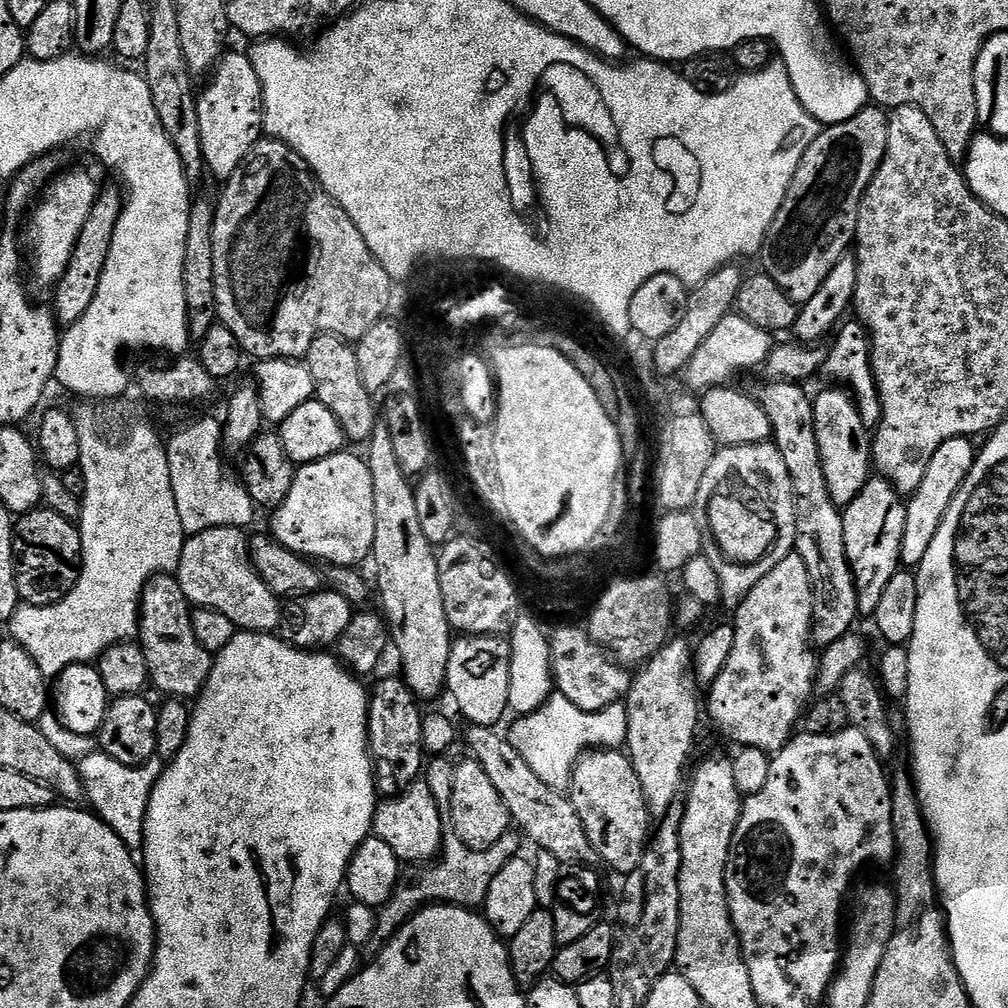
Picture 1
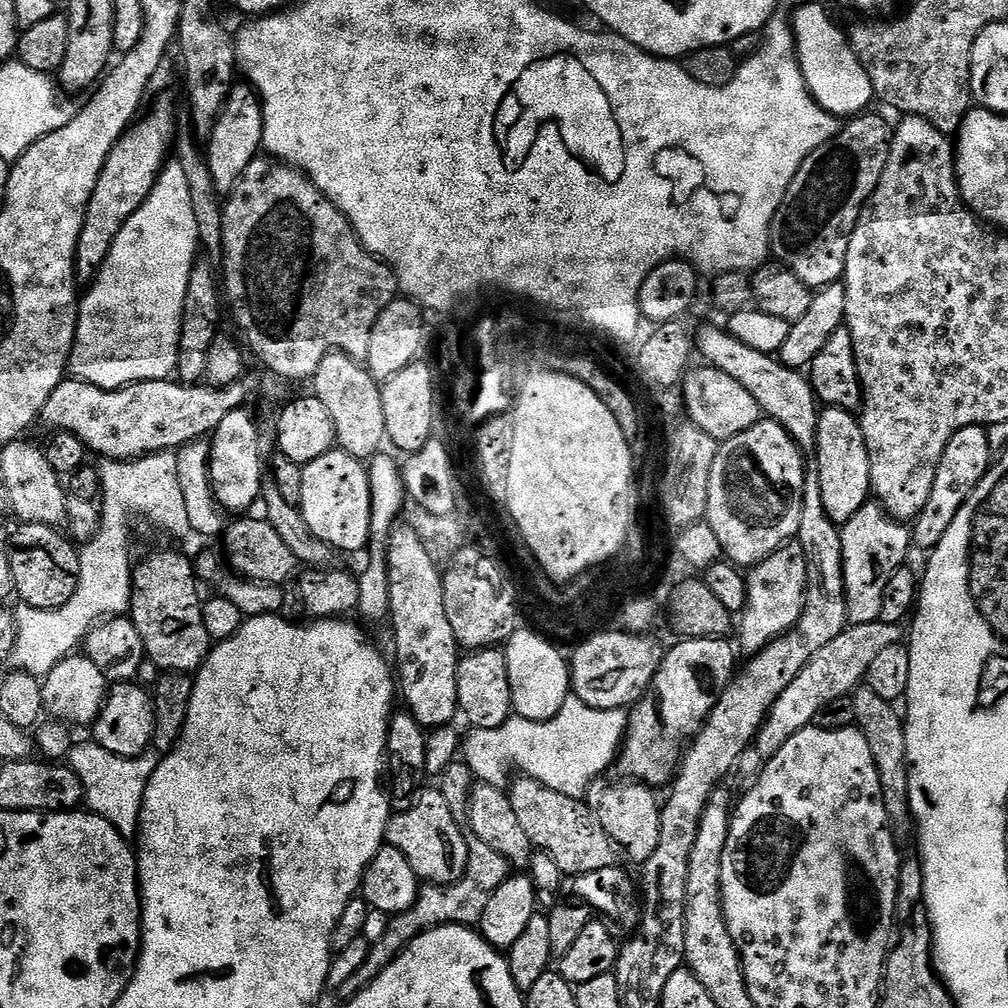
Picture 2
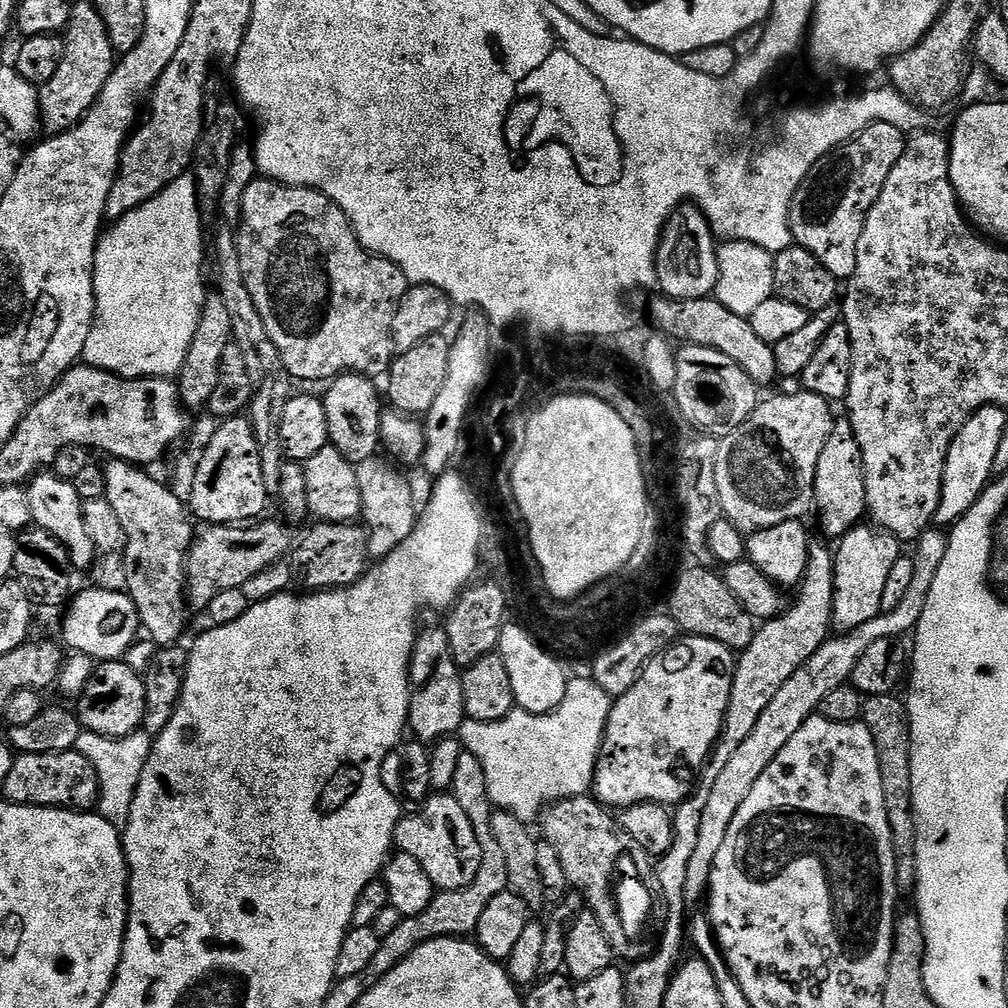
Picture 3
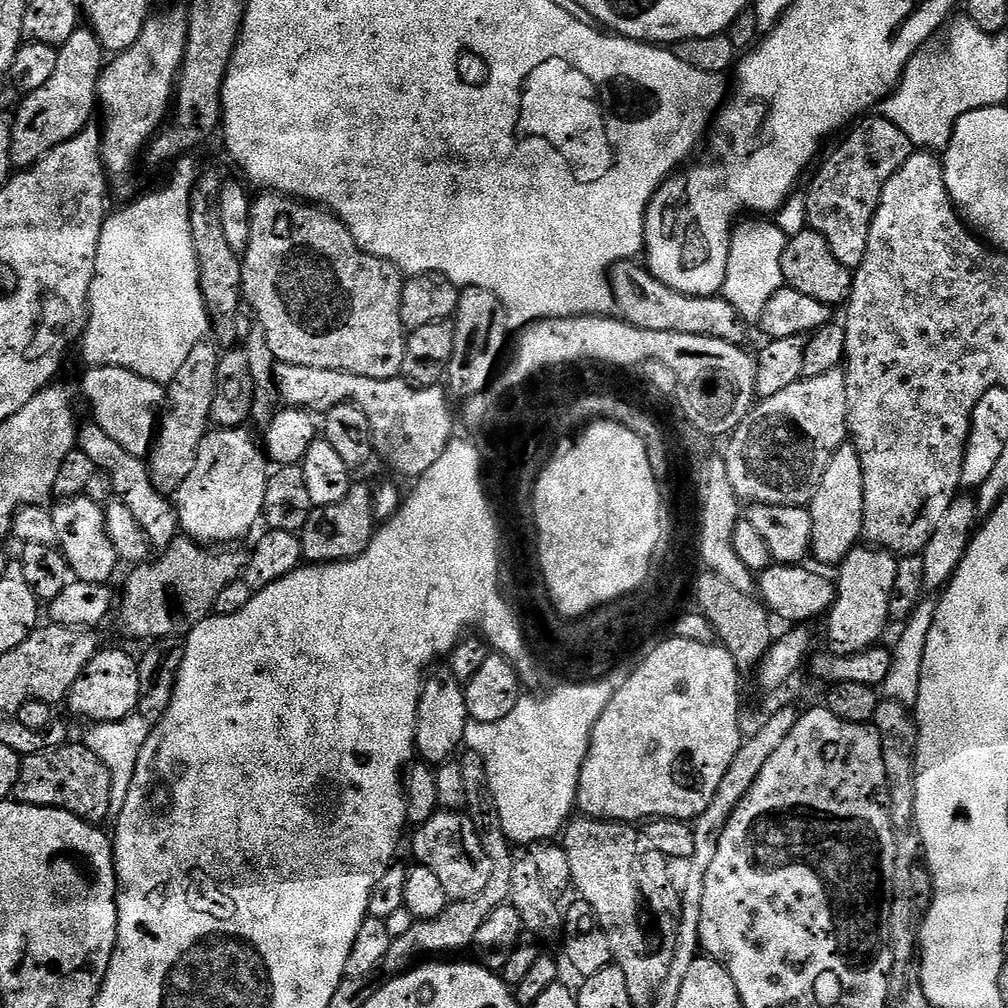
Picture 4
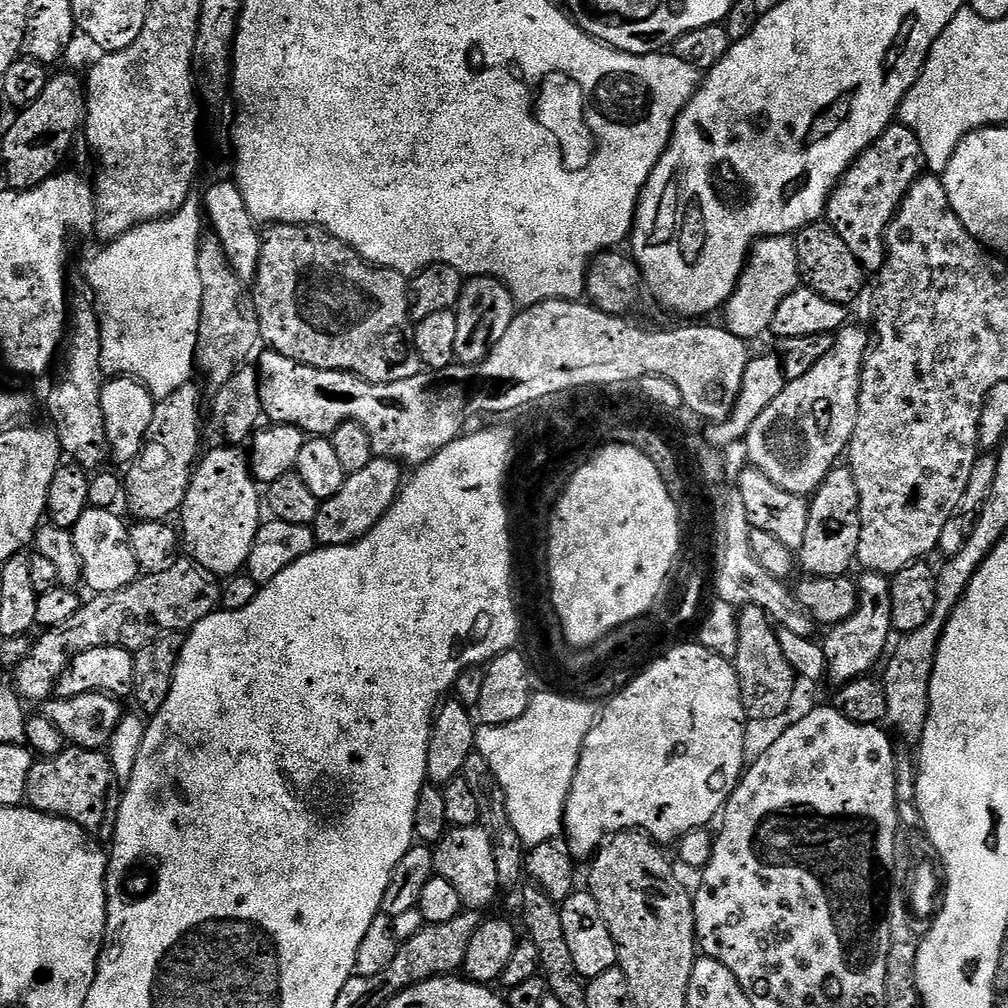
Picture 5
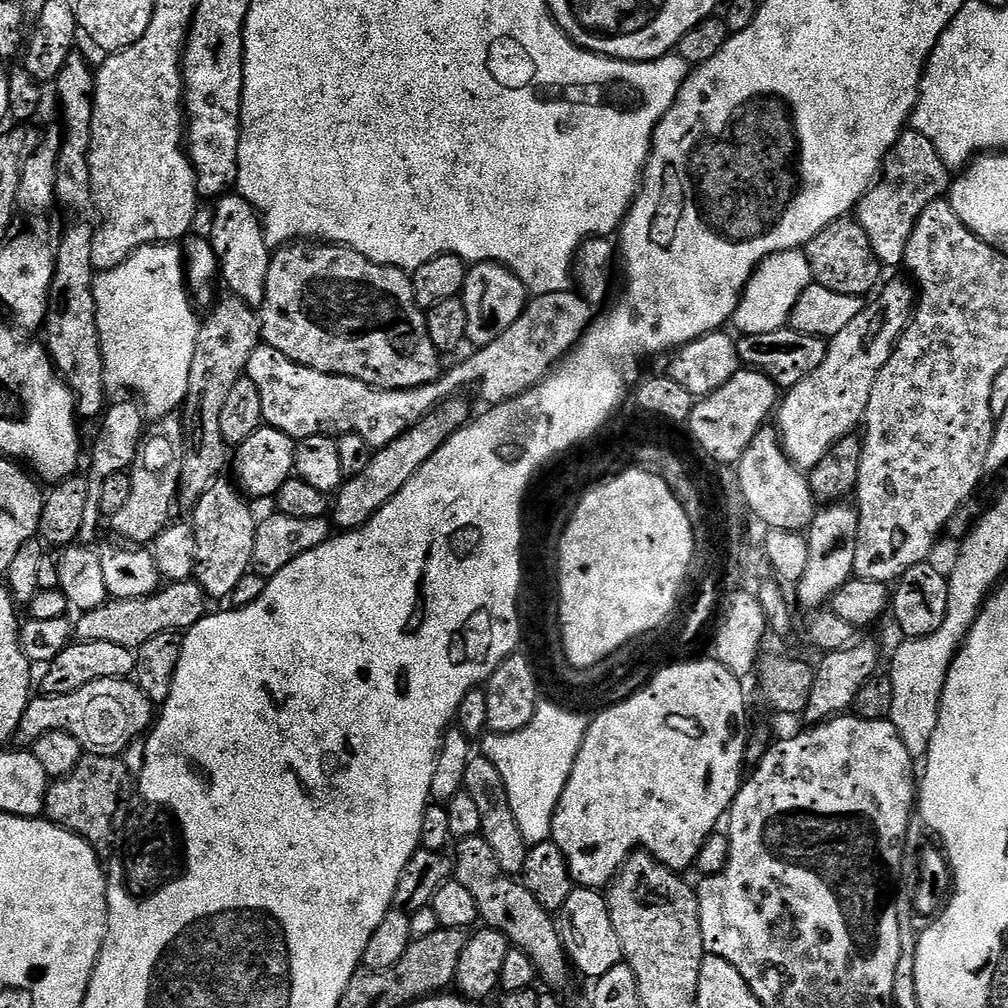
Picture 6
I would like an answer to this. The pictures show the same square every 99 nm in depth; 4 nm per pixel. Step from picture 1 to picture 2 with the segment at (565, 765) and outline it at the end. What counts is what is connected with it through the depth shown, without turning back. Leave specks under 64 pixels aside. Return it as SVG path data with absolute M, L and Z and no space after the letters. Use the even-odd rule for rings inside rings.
M570 694L562 710L558 710L558 714L553 716L513 718L497 728L472 728L469 736L465 735L462 740L462 759L470 766L473 777L481 784L493 784L504 788L513 775L512 768L517 768L517 773L550 786L550 790L558 790L558 794L566 794L575 800L584 800L591 784L601 779L611 764L613 767L617 763L618 753L624 743L624 733L628 730L628 718L629 713L625 709L598 710L585 700Z

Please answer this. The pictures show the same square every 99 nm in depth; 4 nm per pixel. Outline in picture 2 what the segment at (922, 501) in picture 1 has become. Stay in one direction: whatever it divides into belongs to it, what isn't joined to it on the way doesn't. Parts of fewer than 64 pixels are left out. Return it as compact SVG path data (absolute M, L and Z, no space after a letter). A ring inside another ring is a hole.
M975 424L966 426L966 430L958 430L954 438L946 446L946 454L942 454L942 462L938 462L938 474L934 474L934 490L930 490L930 502L915 518L911 525L912 543L918 549L931 550L942 542L942 534L950 530L950 522L958 515L958 510L970 498L970 494L982 482L988 469L994 463L994 453L990 446L987 427Z

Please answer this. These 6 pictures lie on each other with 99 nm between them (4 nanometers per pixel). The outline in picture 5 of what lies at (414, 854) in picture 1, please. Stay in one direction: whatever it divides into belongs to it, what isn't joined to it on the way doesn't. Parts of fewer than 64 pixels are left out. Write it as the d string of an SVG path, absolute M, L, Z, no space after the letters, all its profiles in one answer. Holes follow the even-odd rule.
M479 826L449 827L440 843L435 845L434 855L435 875L446 878L446 882L450 882L450 886L458 890L458 898L465 909L488 908L495 902L496 892L500 888L500 875L492 839L486 829Z

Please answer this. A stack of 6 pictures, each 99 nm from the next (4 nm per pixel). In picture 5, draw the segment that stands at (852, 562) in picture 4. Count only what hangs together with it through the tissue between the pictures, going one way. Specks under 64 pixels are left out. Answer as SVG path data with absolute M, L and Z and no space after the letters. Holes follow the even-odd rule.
M861 571L856 580L856 589L858 590L858 606L854 610L854 614L850 614L850 618L846 618L846 622L838 622L831 625L827 629L828 637L822 640L824 647L827 668L827 679L833 680L833 685L848 684L851 680L858 680L861 676L867 676L873 670L872 667L876 663L885 659L886 653L889 651L890 643L888 639L894 636L892 626L892 615L890 614L890 586L891 579L883 572L866 572Z

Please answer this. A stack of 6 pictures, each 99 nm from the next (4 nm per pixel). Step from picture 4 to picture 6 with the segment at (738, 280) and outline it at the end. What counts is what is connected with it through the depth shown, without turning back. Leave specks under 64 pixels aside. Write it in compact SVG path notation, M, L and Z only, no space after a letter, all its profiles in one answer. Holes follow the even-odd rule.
M801 249L780 251L778 254L768 256L756 268L740 297L732 319L733 326L735 325L738 330L737 333L746 336L766 334L785 327L791 319L798 298L811 283L813 278L808 257Z

